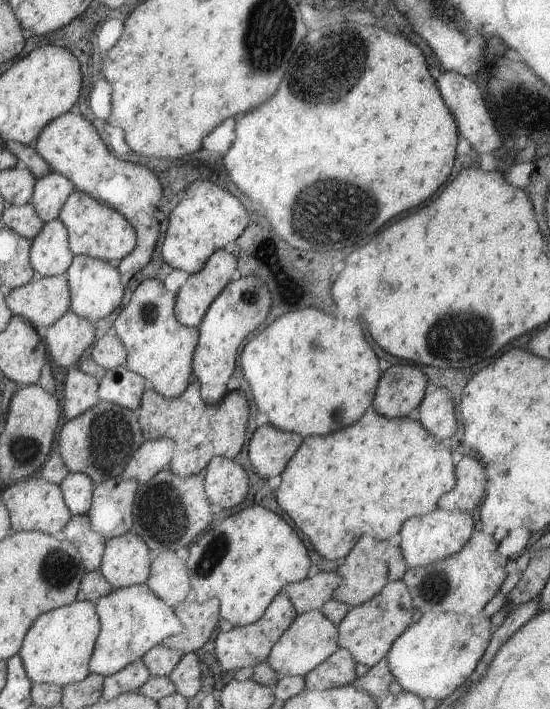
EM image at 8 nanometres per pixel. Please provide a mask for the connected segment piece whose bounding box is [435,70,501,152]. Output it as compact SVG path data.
M449 70L449 72L443 72L435 82L437 82L437 90L439 90L445 106L453 115L459 137L463 137L469 142L473 152L493 152L495 148L499 148L501 138L493 126L489 111L485 108L483 96L479 92L479 86L473 82L473 78L464 77Z

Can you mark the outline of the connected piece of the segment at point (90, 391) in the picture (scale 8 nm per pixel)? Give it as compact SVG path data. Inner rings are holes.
M73 366L66 369L62 409L63 416L72 419L100 401L97 394L98 379Z

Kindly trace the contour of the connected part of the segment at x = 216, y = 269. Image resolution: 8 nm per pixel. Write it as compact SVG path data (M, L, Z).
M216 250L207 258L203 268L191 273L177 291L175 318L186 327L199 326L203 315L215 297L231 281L231 273L237 268L233 253Z

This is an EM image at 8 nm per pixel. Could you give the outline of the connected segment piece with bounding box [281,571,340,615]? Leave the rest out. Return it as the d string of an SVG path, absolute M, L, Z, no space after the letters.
M319 571L311 578L286 584L281 592L291 601L297 615L318 609L331 599L334 590L340 585L340 578L335 572Z

